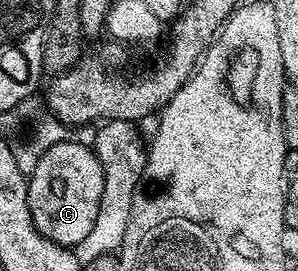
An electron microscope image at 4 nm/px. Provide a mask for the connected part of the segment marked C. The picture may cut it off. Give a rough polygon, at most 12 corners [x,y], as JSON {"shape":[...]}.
{"shape":[[70,138],[27,181],[29,214],[69,249],[93,229],[101,162]]}

